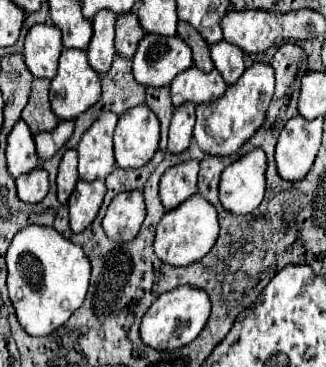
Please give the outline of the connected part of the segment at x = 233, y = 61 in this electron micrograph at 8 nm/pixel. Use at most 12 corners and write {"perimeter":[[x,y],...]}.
{"perimeter":[[227,41],[211,59],[229,85],[245,71],[243,51]]}

